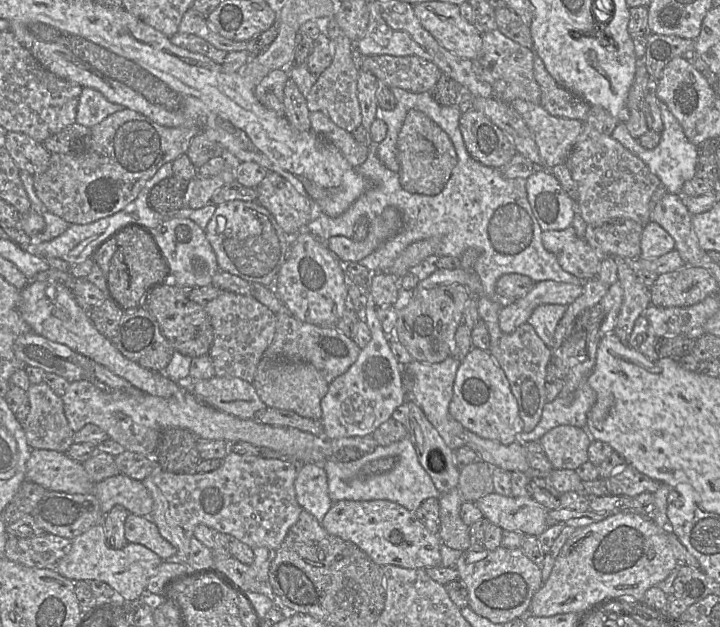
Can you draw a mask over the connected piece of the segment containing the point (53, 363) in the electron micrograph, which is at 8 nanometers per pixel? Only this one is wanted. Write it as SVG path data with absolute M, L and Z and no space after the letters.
M34 332L20 335L14 342L15 356L25 366L41 368L65 378L69 383L88 380L96 362L67 345Z

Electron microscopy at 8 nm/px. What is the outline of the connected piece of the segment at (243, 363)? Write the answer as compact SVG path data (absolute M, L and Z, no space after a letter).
M222 291L205 306L214 333L208 356L214 367L214 376L236 377L252 383L257 366L272 342L276 330L276 314L255 297Z

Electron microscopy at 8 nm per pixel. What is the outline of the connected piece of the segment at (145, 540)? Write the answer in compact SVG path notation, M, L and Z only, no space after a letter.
M129 513L124 530L127 542L147 547L163 561L176 559L176 548L161 536L157 525L150 517Z

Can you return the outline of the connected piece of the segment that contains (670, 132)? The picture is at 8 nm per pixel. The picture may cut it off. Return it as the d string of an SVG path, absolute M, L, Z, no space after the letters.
M659 101L659 107L663 121L663 131L660 133L660 142L655 148L646 149L641 146L638 139L631 136L625 123L618 123L611 136L640 158L650 171L661 180L669 193L681 194L683 184L687 180L692 179L696 174L699 147L687 139L681 125L666 104Z

